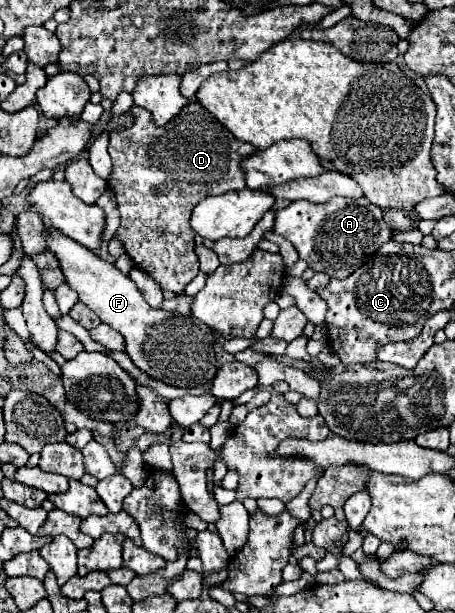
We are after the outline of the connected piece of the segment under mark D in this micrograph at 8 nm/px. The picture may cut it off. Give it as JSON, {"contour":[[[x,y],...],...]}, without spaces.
{"contour":[[[197,101],[187,103],[179,115],[161,127],[155,125],[147,109],[133,105],[131,111],[135,125],[123,133],[111,133],[109,141],[113,171],[107,177],[107,185],[115,193],[121,213],[117,239],[123,241],[125,253],[141,271],[149,273],[161,289],[179,295],[199,273],[193,241],[195,231],[189,225],[193,207],[209,195],[241,191],[245,187],[241,159],[257,149],[235,139],[233,133]]]}

